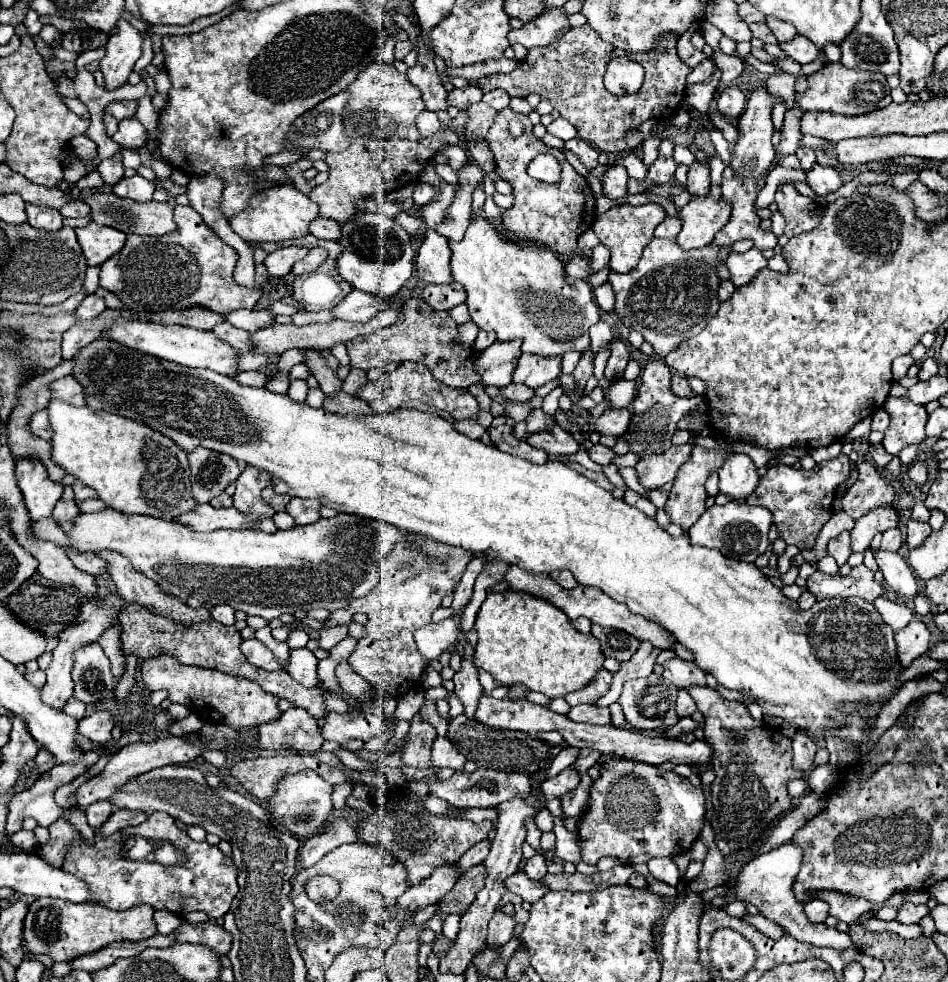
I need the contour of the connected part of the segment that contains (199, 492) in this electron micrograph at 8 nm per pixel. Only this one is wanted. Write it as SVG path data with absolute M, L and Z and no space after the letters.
M208 448L192 450L188 454L188 462L192 470L192 496L200 504L210 502L240 476L240 466L236 460L232 460L228 454L220 454Z

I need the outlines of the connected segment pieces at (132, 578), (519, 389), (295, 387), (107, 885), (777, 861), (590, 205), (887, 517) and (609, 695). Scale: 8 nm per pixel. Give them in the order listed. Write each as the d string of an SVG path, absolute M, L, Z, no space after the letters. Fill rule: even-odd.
M100 550L100 552L96 552L96 556L100 556L100 558L106 562L106 570L108 570L108 574L112 576L112 580L114 580L114 584L116 584L116 588L118 588L118 594L120 594L122 598L126 598L126 600L130 600L130 602L136 602L136 604L142 604L142 606L150 608L152 612L170 616L170 618L176 620L176 622L206 620L206 618L210 616L210 612L208 612L206 608L194 610L194 608L186 606L184 602L180 602L178 598L164 594L164 592L158 588L158 584L156 584L154 580L150 580L148 576L144 576L142 572L138 572L138 570L130 564L130 560L128 560L126 556L122 556L120 552L114 552L114 550Z
M510 384L506 388L496 388L496 386L488 386L486 392L492 396L492 398L508 398L508 400L514 400L514 402L524 402L528 398L534 396L534 390L524 386L524 384Z
M292 380L292 382L290 382L288 396L290 396L294 402L304 402L304 400L306 400L306 392L308 392L306 380Z
M154 812L146 818L146 822L118 830L114 832L114 836L96 836L94 844L82 842L78 846L72 846L66 854L62 870L72 872L76 878L90 884L90 890L94 892L94 902L112 910L128 910L140 904L148 904L154 910L168 910L176 916L184 916L192 910L202 910L212 918L222 918L230 910L230 904L238 892L238 870L234 862L224 858L218 846L210 846L208 842L194 842L186 832L176 828L174 818L166 812ZM134 836L150 838L156 842L170 842L180 854L184 854L184 862L162 866L146 860L130 860L126 856L126 844Z
M790 840L790 842L774 848L772 852L766 852L766 854L754 858L752 862L748 862L732 886L734 896L748 904L758 906L766 918L778 922L788 934L792 934L800 942L808 942L808 944L824 946L824 948L836 948L836 950L850 950L850 948L856 950L848 932L840 932L826 924L810 924L810 920L806 918L806 914L802 910L802 904L798 904L798 900L794 900L796 896L792 890L794 880L800 872L800 866L802 866L802 848L798 848L798 844Z
M504 108L502 112L498 112L492 128L486 134L486 140L490 144L490 152L494 154L496 160L496 172L500 178L504 178L506 182L510 182L512 186L512 196L514 196L514 206L502 212L502 226L504 230L518 240L526 240L532 242L534 246L542 246L552 250L558 256L574 256L578 246L578 238L594 224L596 212L594 212L594 204L596 198L586 182L584 176L580 176L564 158L562 150L556 148L548 148L542 140L534 138L532 134L532 124L528 120L526 114L518 114L510 108ZM510 120L520 120L524 124L524 132L522 136L514 138L510 134ZM538 154L552 154L560 166L562 166L562 180L558 184L546 184L542 180L532 178L526 170L528 164L538 156Z
M878 508L862 518L856 520L852 528L852 552L866 552L870 548L872 538L878 532L884 532L888 528L896 528L898 524L898 512L894 508Z
M648 640L642 642L640 648L636 650L636 654L628 662L622 662L620 670L612 678L610 690L596 702L596 706L610 706L612 702L616 702L626 680L650 676L654 672L654 664L656 664L658 654L660 654L660 648L656 648L654 644L650 644Z

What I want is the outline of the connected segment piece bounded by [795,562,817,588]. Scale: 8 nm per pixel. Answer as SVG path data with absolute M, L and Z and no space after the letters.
M804 562L802 565L800 565L799 574L795 581L799 587L806 588L807 579L817 570L816 564L817 562L814 562L814 564Z

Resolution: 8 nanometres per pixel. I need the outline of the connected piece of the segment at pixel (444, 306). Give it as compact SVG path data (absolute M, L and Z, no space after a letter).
M458 282L450 284L428 284L422 290L422 298L434 308L434 310L450 310L452 306L458 306L466 300L466 292L462 292L462 286Z

